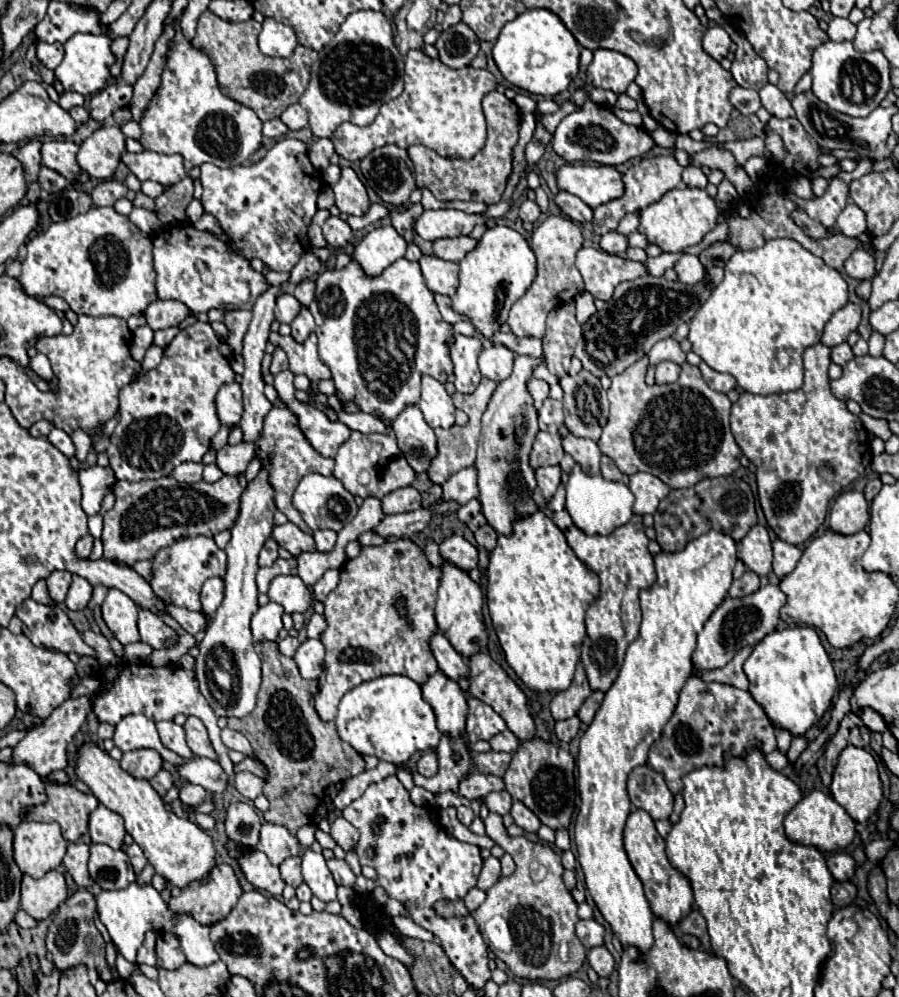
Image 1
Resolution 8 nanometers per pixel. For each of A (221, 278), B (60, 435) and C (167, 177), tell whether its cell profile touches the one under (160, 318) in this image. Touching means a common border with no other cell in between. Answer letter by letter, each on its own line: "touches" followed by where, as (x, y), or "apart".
A: touches (177, 300)
B: apart
C: apart

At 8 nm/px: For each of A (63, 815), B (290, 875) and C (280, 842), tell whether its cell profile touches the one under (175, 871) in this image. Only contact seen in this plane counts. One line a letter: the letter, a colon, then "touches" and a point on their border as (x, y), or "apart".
A: touches (95, 796)
B: apart
C: apart

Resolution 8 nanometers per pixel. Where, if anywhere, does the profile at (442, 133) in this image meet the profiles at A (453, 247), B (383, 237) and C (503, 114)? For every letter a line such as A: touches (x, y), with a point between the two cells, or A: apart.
A: apart
B: apart
C: touches (455, 157)

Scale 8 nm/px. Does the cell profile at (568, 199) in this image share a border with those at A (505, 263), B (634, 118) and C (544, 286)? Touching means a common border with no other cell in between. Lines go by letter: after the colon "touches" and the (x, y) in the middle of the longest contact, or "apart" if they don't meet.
A: apart
B: apart
C: touches (570, 218)

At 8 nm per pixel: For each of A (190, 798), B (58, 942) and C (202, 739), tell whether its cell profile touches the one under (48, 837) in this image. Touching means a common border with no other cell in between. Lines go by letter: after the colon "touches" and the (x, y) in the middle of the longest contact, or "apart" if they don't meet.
A: apart
B: apart
C: apart

